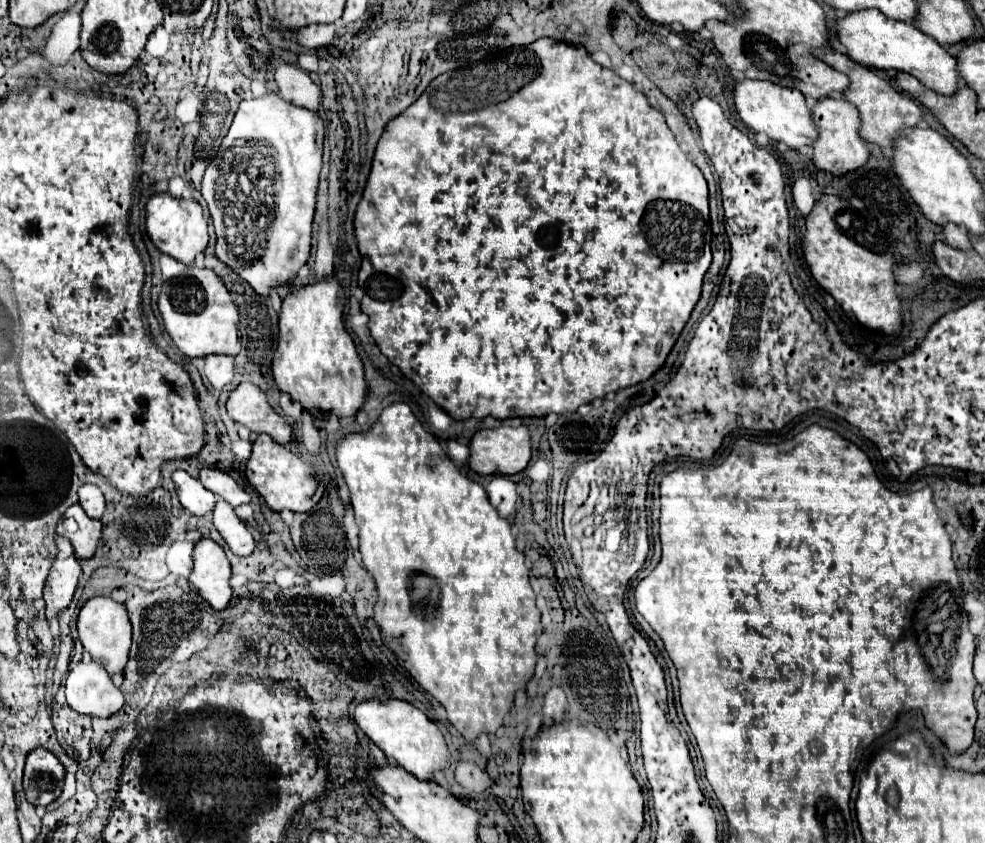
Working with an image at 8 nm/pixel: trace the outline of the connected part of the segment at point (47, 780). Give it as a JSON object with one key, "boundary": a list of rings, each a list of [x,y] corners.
{"boundary":[[[36,748],[26,758],[24,792],[34,806],[48,806],[62,794],[64,766],[44,748]]]}

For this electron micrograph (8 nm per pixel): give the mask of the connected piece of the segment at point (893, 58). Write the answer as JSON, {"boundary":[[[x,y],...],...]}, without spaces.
{"boundary":[[[860,10],[838,20],[838,38],[848,48],[854,62],[880,70],[908,72],[916,76],[926,88],[938,94],[956,94],[960,88],[960,74],[956,58],[950,56],[934,38],[920,32],[914,24],[886,18],[880,10]]]}

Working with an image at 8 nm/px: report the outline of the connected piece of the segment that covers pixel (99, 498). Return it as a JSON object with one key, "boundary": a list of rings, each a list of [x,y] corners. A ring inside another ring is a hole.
{"boundary":[[[84,484],[80,490],[78,490],[78,496],[80,496],[80,504],[84,508],[84,512],[90,516],[90,518],[102,518],[104,510],[106,510],[106,504],[104,504],[104,496],[100,492],[100,488],[92,486],[92,484]]]}

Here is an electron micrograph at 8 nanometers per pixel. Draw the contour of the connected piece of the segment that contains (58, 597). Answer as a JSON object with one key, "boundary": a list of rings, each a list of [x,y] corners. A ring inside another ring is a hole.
{"boundary":[[[56,536],[58,556],[52,564],[50,576],[44,586],[44,602],[46,602],[46,618],[48,622],[56,622],[58,614],[68,608],[78,588],[78,580],[82,576],[82,568],[74,556],[74,550],[66,538]]]}

